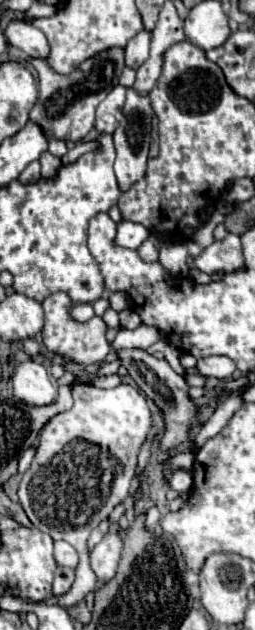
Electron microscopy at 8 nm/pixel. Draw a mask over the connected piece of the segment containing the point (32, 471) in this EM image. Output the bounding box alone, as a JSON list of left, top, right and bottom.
[18,384,152,608]

